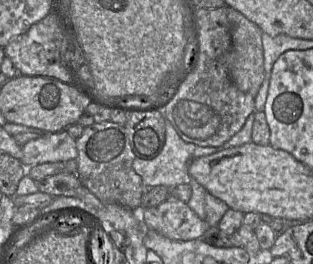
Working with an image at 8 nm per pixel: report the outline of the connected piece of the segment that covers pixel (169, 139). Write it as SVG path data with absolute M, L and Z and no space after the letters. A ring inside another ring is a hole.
M166 120L161 152L153 159L135 158L132 167L146 187L164 185L172 189L180 184L190 184L188 169L196 148L195 144L183 141Z

